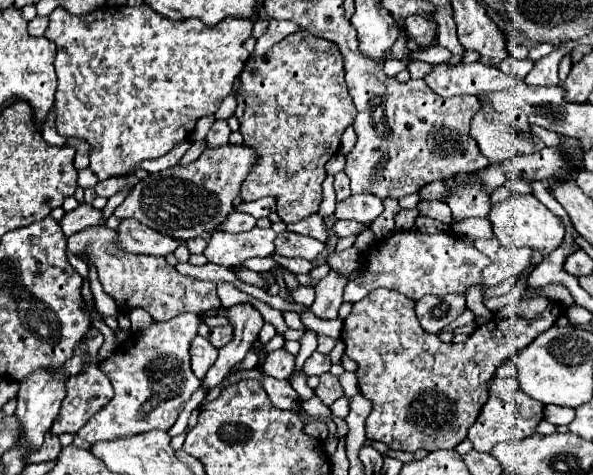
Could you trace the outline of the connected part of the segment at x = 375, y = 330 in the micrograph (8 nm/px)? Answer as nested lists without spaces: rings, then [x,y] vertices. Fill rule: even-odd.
[[[386,288],[372,290],[366,298],[352,306],[352,312],[344,320],[342,342],[346,346],[346,356],[358,364],[356,376],[360,392],[374,404],[366,420],[366,438],[388,444],[392,450],[416,452],[416,450],[454,450],[460,444],[468,428],[476,422],[482,406],[488,400],[488,382],[494,378],[496,368],[506,360],[514,358],[522,348],[526,348],[538,334],[546,332],[562,316],[564,306],[560,302],[550,302],[548,308],[536,318],[494,318],[478,326],[470,338],[462,344],[444,344],[436,334],[426,334],[416,320],[414,300]]]

